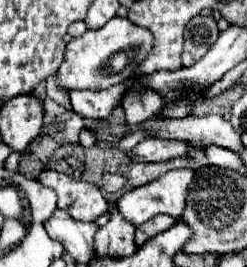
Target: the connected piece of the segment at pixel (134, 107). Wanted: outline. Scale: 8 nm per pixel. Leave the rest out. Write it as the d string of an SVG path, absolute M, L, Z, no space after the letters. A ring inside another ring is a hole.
M132 90L132 94L124 94L122 108L128 122L136 126L152 114L160 114L162 98L158 94L152 94L152 90L144 90L144 94L140 94L140 90Z

